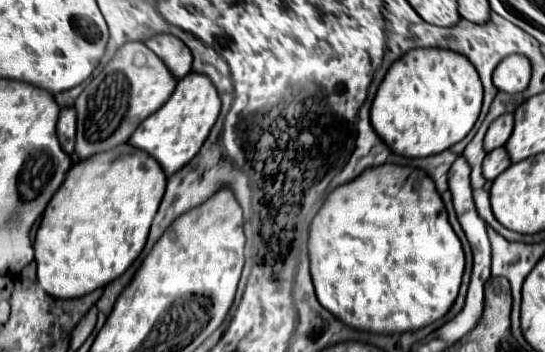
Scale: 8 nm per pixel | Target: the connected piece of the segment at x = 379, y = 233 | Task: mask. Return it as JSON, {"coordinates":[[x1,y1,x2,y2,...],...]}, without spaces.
{"coordinates":[[397,165,373,167,373,169,365,171,361,177,353,179,351,183,345,183,345,185,341,185,329,193,327,201,323,203,323,207,319,209,319,213,315,215,315,219,311,223,309,259,311,259,311,277,313,277,313,285,315,285,315,293,317,293,319,303,327,311,331,311,337,319,341,319,345,325,355,327,355,329,363,329,363,331,371,331,371,333,383,333,383,335,417,331,417,329,423,329,435,321,443,319,459,295,459,287,461,287,461,279,463,279,463,271,465,271,465,253,463,253,461,241,449,223,449,215,445,211,441,195,435,189,433,179,429,179,429,175,421,169,397,167]]}

